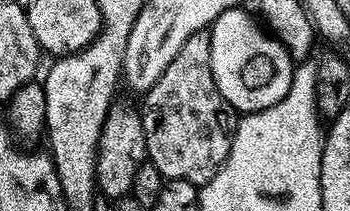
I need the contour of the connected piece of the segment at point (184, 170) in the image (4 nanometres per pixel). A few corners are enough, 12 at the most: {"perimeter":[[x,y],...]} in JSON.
{"perimeter":[[210,31],[189,37],[142,100],[149,163],[209,183],[237,123]]}

